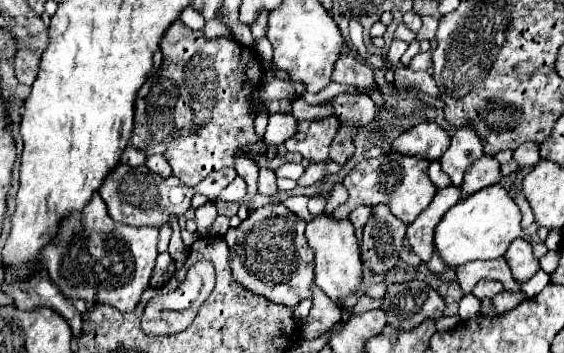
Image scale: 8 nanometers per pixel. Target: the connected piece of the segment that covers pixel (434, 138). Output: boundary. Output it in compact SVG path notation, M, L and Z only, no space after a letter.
M422 122L394 138L390 150L436 160L446 152L446 146L450 146L450 138L452 134L442 130L436 122Z

